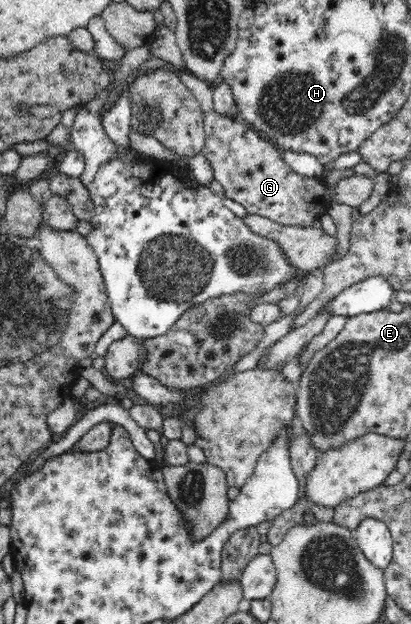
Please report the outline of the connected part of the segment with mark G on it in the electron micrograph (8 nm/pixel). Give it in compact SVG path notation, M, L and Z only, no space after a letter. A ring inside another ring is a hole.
M214 110L204 114L203 156L213 169L213 180L223 189L223 195L238 202L247 215L255 214L285 226L319 227L321 216L328 214L332 204L355 208L370 197L374 180L361 174L343 177L335 186L326 185L323 177L297 174L282 157L282 150L249 124Z

